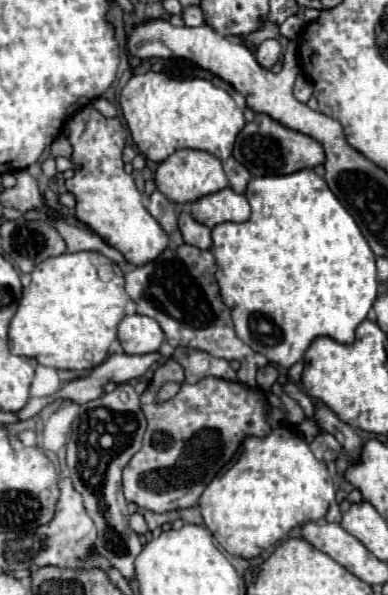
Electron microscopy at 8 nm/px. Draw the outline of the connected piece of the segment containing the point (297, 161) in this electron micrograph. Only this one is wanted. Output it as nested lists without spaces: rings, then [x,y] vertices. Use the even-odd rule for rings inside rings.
[[[255,114],[255,118],[243,126],[243,130],[237,134],[233,156],[237,162],[249,168],[251,176],[291,174],[303,168],[315,168],[317,164],[325,162],[325,152],[321,144],[317,144],[317,140],[291,128],[285,128],[267,114]]]

